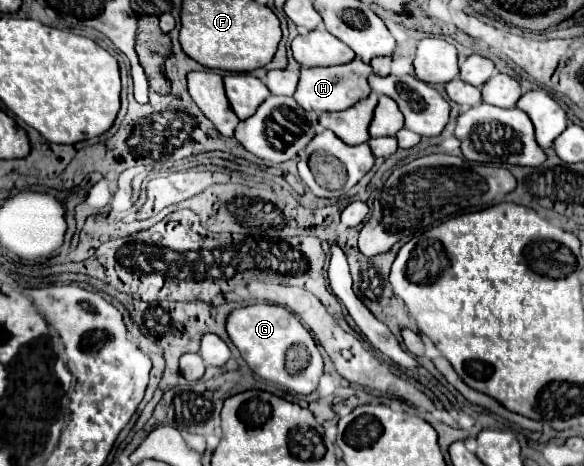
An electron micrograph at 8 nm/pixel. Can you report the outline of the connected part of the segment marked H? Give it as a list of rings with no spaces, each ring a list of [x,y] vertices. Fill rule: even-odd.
[[[354,58],[348,64],[340,66],[328,66],[328,68],[302,68],[302,76],[298,82],[298,90],[294,94],[294,100],[304,108],[304,110],[314,110],[318,114],[322,112],[338,112],[338,110],[348,110],[356,102],[368,98],[370,94],[370,84],[368,76],[372,74],[370,64],[360,62]]]

